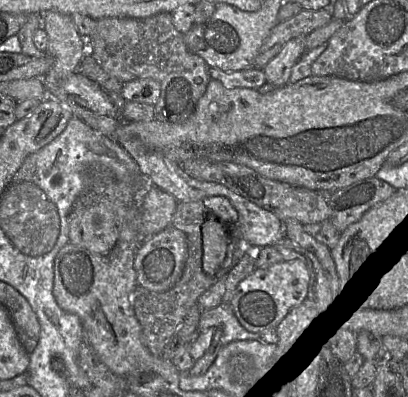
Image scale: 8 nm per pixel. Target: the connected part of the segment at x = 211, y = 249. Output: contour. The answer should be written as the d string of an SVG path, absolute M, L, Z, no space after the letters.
M209 214L201 226L202 268L214 273L223 262L227 251L227 236L223 224L214 214Z

